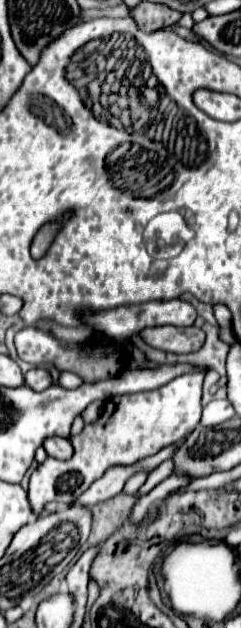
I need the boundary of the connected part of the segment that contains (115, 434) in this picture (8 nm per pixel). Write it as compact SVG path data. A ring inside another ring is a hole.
M192 371L176 377L174 381L144 393L120 395L108 399L108 405L102 411L102 417L94 421L94 425L86 425L82 433L70 435L70 443L74 447L74 455L66 461L58 461L48 457L40 463L30 479L30 505L34 513L40 513L44 503L72 503L80 493L84 493L98 477L106 473L108 467L114 465L134 465L160 449L180 441L188 431L194 431L200 423L202 413L202 381L206 371Z

